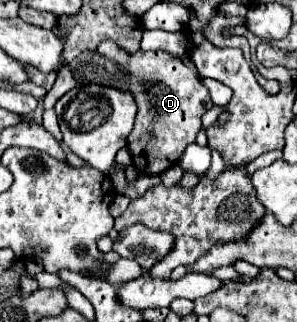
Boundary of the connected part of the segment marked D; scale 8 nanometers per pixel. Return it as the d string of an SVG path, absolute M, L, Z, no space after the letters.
M103 41L95 51L83 51L69 65L65 65L57 73L53 89L43 97L44 108L53 108L57 99L67 91L91 83L115 87L135 97L139 111L127 147L133 153L133 167L143 175L161 175L173 167L187 145L195 143L195 137L203 127L203 113L213 109L209 91L199 81L197 71L189 69L181 59L165 51L127 53L113 41Z

